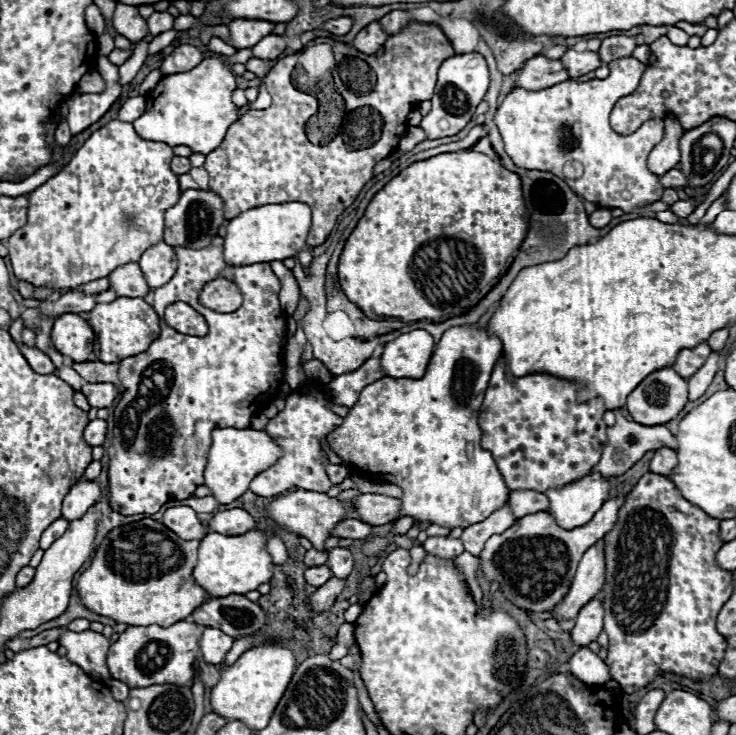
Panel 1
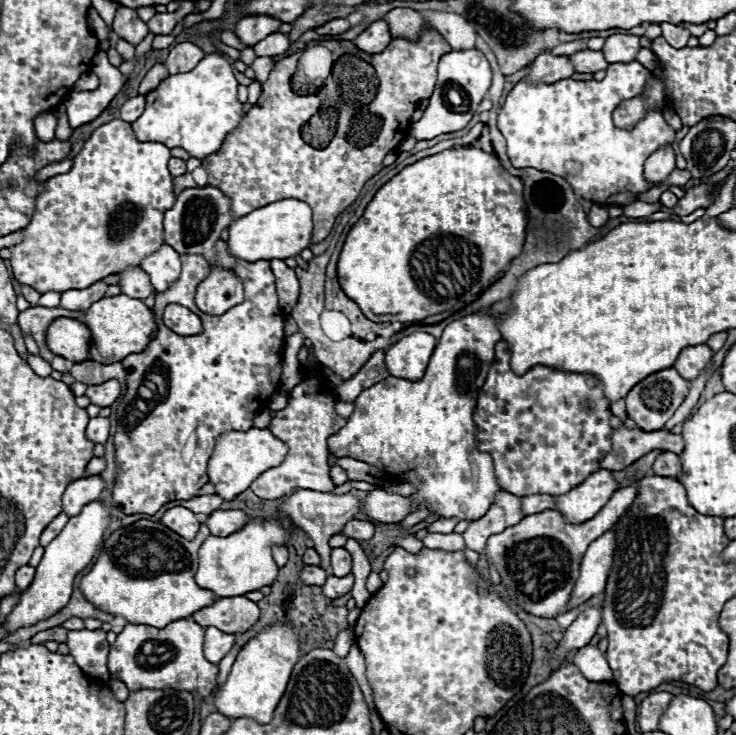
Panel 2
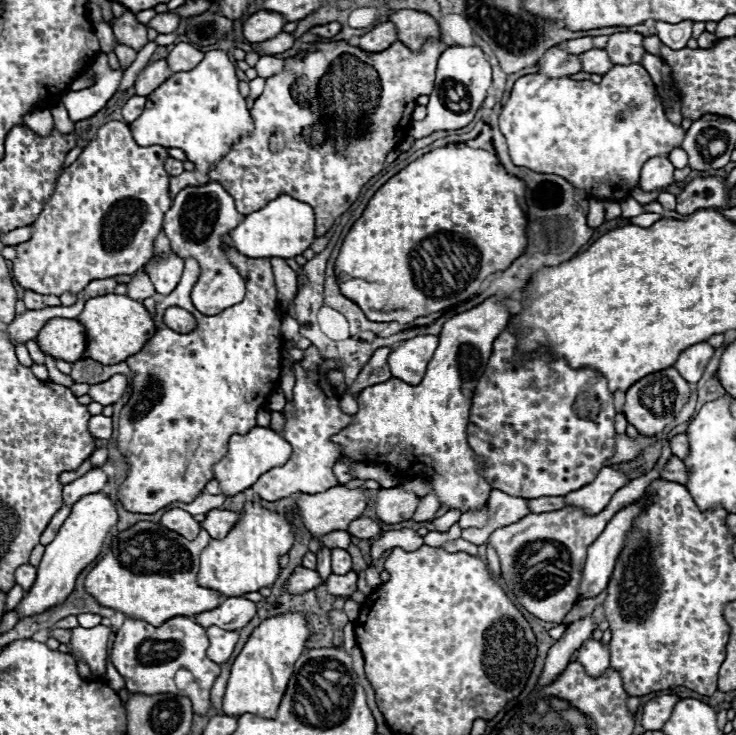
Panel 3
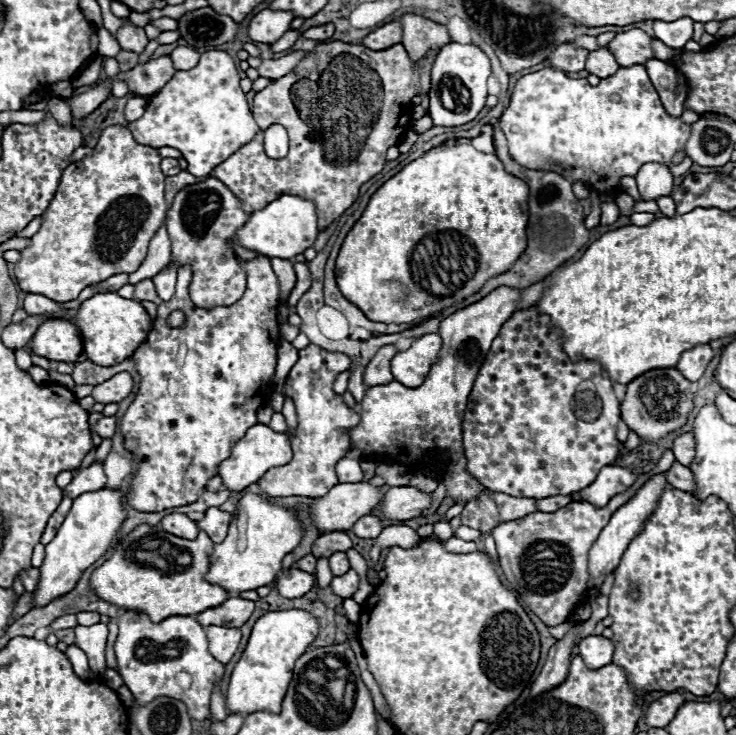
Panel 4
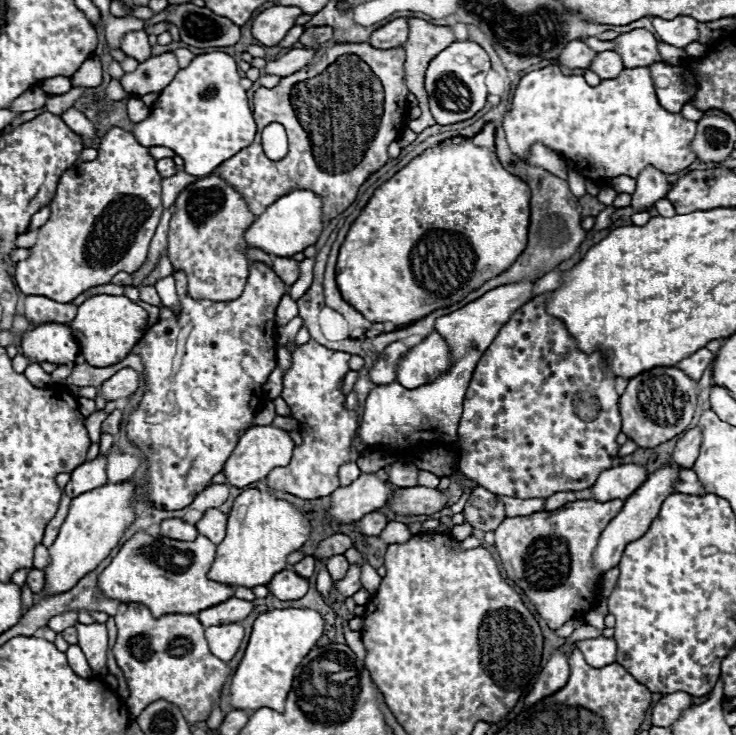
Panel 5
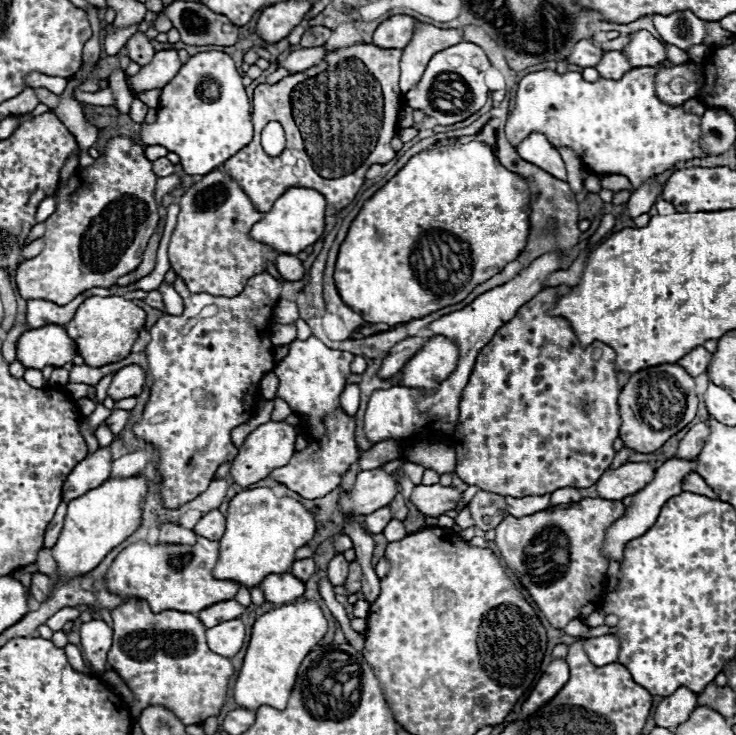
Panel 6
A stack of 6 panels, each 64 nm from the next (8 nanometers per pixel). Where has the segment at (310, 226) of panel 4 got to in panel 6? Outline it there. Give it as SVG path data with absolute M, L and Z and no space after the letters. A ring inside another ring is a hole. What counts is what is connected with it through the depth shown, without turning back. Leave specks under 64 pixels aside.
M290 188L274 202L272 210L264 214L264 220L254 224L250 236L262 244L268 244L268 246L280 250L282 254L300 254L306 246L312 246L324 234L324 212L326 212L326 198L320 192L316 192L312 188Z

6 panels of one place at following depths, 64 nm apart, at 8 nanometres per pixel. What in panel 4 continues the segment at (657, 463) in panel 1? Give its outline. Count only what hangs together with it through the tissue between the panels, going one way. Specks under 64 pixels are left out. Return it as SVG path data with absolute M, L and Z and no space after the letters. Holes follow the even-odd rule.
M678 462L672 464L672 468L666 472L666 476L668 476L670 486L674 486L674 488L678 488L682 492L694 492L694 488L696 488L692 470L682 466L682 464L678 464Z

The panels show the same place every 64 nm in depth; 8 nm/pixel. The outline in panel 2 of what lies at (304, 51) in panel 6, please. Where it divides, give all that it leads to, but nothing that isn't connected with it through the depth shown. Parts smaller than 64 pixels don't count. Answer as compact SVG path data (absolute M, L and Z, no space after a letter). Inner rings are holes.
M260 56L260 58L256 58L256 60L254 60L254 64L252 64L250 68L256 72L256 80L264 82L264 80L268 78L270 70L274 68L274 64L276 64L276 62L274 62L270 56Z

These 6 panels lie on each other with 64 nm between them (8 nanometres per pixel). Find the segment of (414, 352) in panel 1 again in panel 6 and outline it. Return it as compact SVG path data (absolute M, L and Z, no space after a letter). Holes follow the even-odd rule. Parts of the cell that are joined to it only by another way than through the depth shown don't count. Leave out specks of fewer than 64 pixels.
M432 336L402 368L402 384L422 392L438 390L458 364L458 344L446 336Z

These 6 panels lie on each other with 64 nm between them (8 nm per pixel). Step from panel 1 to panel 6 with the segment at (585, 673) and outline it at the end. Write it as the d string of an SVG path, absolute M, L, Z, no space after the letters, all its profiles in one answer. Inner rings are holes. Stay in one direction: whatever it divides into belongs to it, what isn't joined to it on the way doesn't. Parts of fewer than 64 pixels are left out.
M606 634L606 636L586 640L584 648L596 666L606 666L606 664L612 664L618 660L620 642L614 634Z

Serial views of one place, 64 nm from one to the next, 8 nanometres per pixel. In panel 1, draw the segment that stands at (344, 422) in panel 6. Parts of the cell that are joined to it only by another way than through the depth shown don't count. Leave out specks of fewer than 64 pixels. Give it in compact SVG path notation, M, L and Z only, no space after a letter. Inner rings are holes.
M304 384L302 388L294 390L286 398L286 408L278 412L278 416L270 418L266 432L284 448L284 456L270 466L268 470L260 472L252 482L250 490L258 496L272 498L280 496L292 488L308 488L312 492L328 492L332 488L332 482L326 476L324 468L324 450L322 450L322 440L334 432L344 418L334 414L328 408L328 396L324 394L324 386L320 384Z

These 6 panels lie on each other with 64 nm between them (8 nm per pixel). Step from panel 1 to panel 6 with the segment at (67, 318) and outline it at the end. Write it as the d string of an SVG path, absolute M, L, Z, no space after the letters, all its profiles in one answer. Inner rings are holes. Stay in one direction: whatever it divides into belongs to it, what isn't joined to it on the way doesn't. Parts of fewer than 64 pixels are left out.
M58 324L26 330L16 344L16 360L24 368L62 368L76 356L76 344Z

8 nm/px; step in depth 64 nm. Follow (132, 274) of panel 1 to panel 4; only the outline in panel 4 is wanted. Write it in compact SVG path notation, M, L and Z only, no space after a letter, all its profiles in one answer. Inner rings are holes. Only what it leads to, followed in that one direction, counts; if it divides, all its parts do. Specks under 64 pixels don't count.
M142 280L142 282L138 282L134 296L136 296L136 300L150 300L150 302L160 304L160 298L158 298L158 294L156 294L156 288L154 288L152 280Z

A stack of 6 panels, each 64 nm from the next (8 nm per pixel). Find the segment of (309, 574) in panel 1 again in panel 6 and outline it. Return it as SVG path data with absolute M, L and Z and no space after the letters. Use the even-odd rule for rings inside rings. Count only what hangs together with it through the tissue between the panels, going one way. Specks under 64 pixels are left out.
M270 574L258 584L264 592L266 602L290 604L304 594L304 582L296 580L292 574Z

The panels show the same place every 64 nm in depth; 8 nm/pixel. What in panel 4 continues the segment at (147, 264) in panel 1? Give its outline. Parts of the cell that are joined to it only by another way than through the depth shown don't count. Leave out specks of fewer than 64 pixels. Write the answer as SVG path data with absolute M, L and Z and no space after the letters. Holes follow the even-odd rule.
M170 262L168 270L164 272L158 272L152 282L156 284L156 292L162 300L170 300L174 296L174 286L176 286L176 272L178 272L178 266Z

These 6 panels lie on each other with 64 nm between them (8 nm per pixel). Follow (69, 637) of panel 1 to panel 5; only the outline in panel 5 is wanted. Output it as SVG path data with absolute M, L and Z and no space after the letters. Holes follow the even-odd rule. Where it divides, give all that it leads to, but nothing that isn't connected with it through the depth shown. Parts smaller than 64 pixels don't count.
M76 624L78 646L84 650L90 668L96 674L106 674L106 652L108 652L108 630L106 624Z

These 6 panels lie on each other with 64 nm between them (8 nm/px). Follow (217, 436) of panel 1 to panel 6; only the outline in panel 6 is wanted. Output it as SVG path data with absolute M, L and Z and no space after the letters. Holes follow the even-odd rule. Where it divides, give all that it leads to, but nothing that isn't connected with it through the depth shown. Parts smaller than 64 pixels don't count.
M266 422L258 426L246 440L244 446L238 450L236 458L230 466L230 476L240 486L250 486L254 482L264 480L274 468L280 468L290 462L294 454L294 442L296 442L296 430L288 422Z

